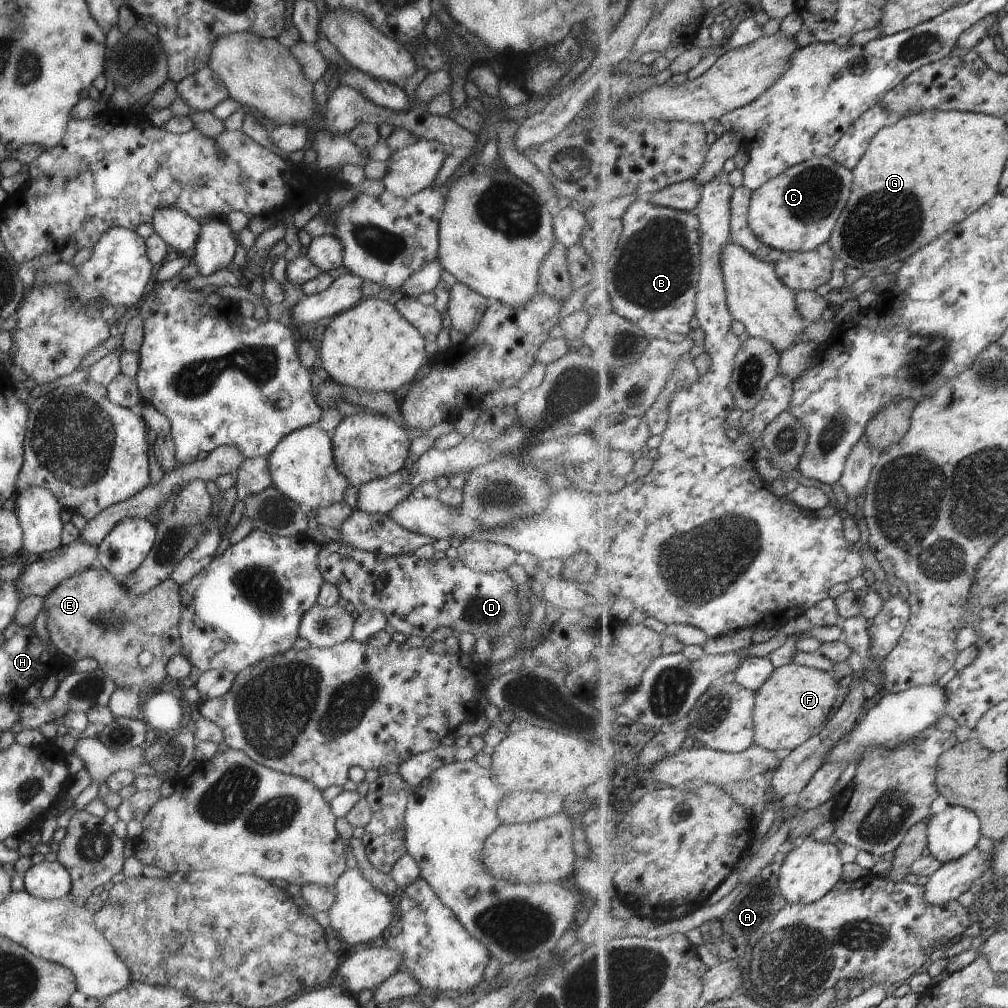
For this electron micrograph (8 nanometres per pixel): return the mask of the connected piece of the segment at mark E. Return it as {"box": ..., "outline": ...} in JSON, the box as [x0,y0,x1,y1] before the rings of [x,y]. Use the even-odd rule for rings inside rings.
{"box":[43,564,181,690],"outline":[[[96,564],[89,565],[86,569],[74,572],[65,580],[61,579],[43,597],[43,606],[46,611],[46,630],[52,646],[59,653],[69,659],[77,660],[90,658],[97,661],[101,669],[117,687],[141,690],[149,688],[149,684],[159,687],[165,680],[165,665],[173,655],[180,652],[181,641],[178,629],[180,619],[179,585],[169,578],[164,578],[143,594],[136,595],[129,592],[117,582],[115,576],[103,567]],[[141,652],[151,654],[151,662],[141,666],[137,656]]]}

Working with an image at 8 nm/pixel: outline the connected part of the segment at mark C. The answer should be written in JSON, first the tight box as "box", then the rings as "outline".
{"box":[748,156,854,252],"outline":[[[830,156],[815,157],[789,167],[752,194],[748,212],[753,234],[781,252],[811,252],[832,238],[836,222],[850,199],[854,174]]]}

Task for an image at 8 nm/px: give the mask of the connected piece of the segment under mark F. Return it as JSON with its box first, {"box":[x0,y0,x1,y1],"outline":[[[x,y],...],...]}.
{"box":[755,663,840,754],"outline":[[[793,663],[776,668],[755,693],[755,744],[785,754],[820,735],[831,718],[831,710],[835,706],[833,703],[839,696],[839,686],[840,683],[835,681],[832,674],[824,670]]]}

